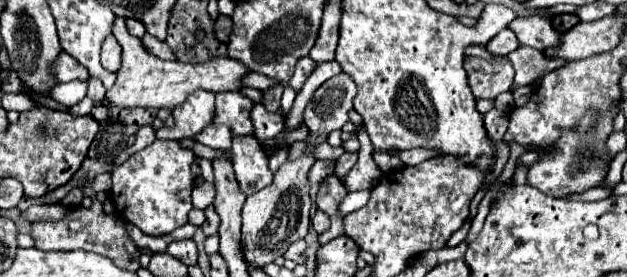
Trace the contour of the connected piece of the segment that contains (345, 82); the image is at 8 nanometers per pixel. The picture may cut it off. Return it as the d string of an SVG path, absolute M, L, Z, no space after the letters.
M345 72L323 82L313 100L305 108L305 124L309 128L309 144L325 142L331 130L339 130L347 120L347 112L353 108L353 98L357 94L355 82Z

